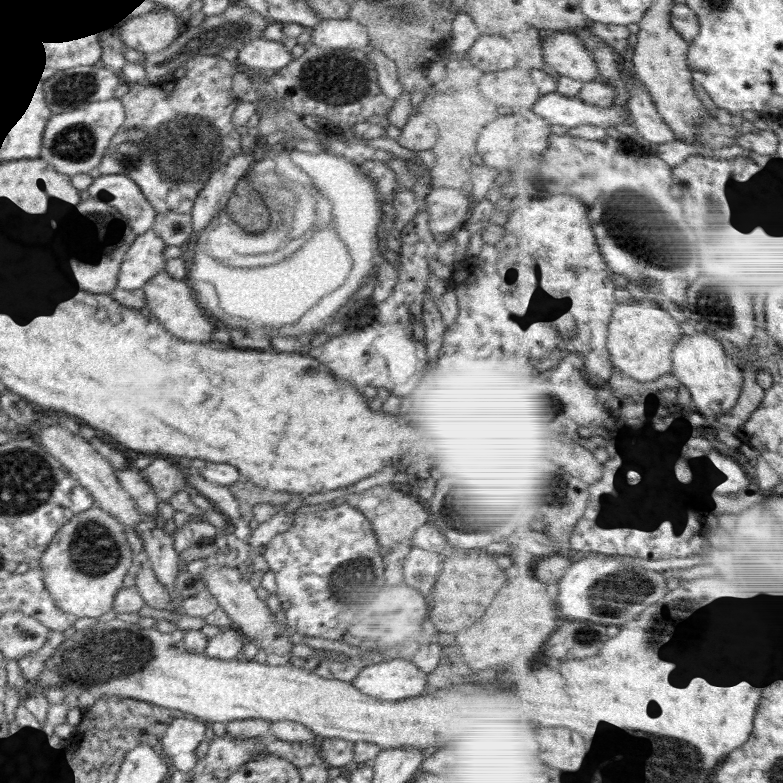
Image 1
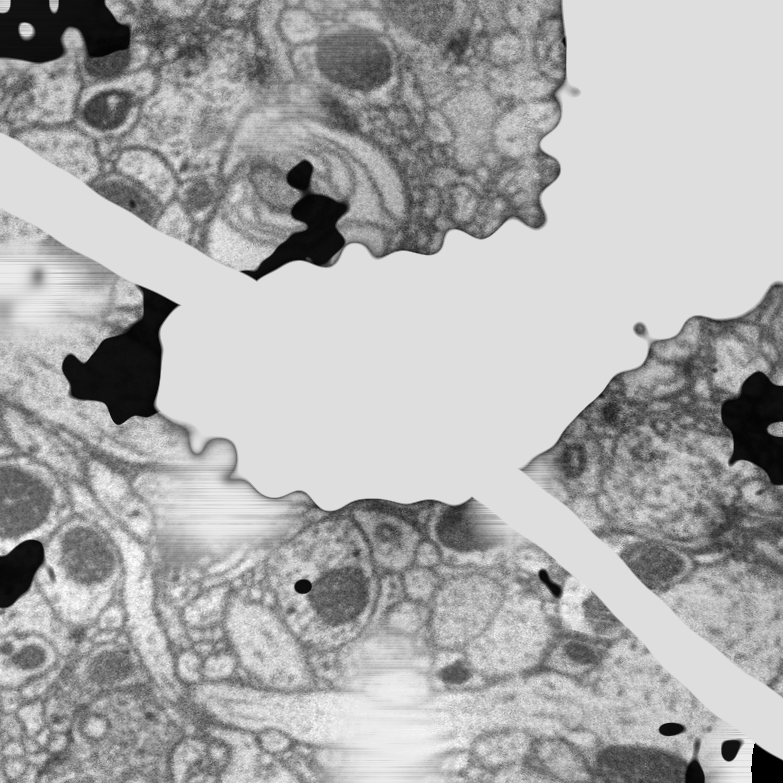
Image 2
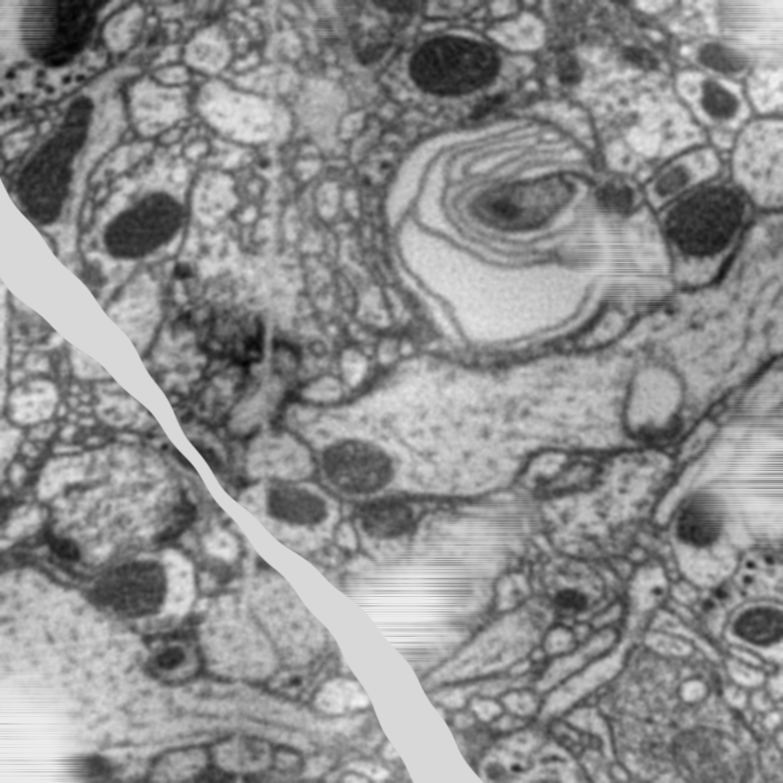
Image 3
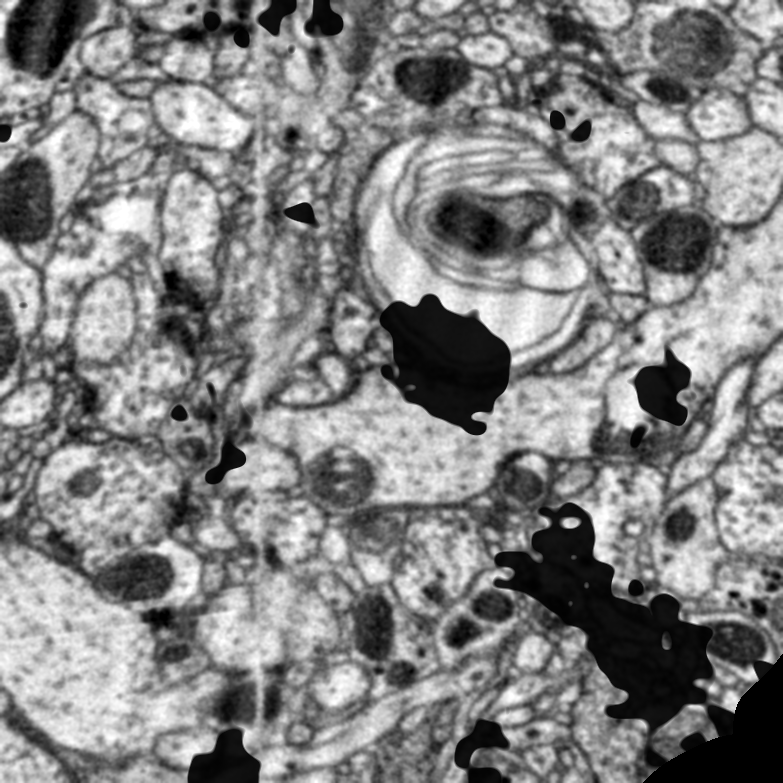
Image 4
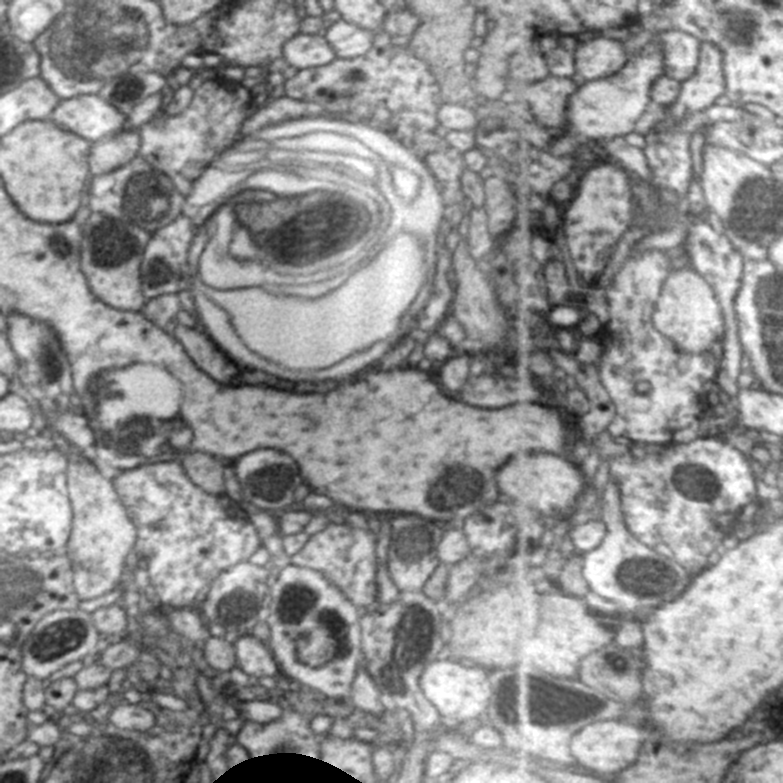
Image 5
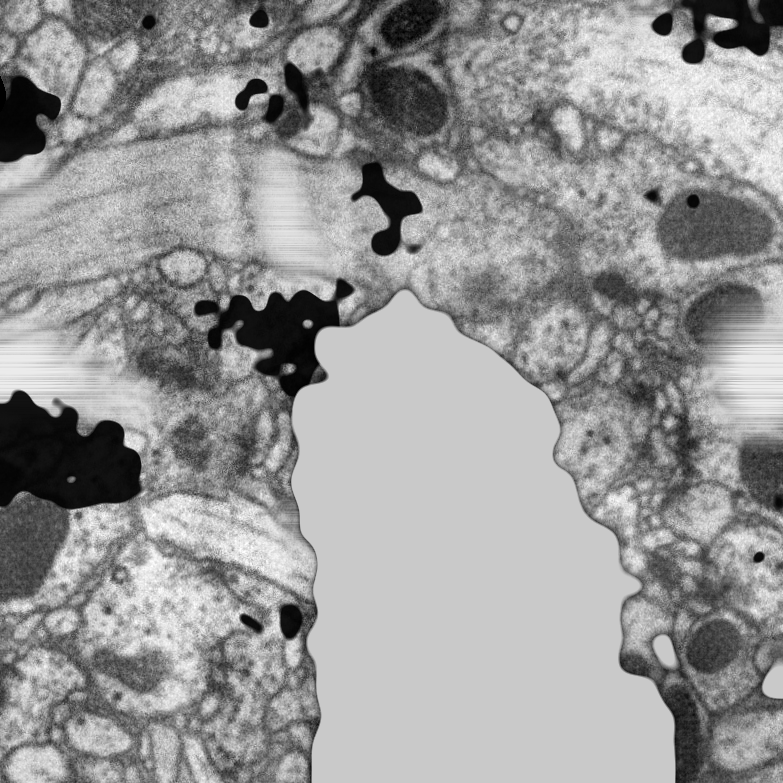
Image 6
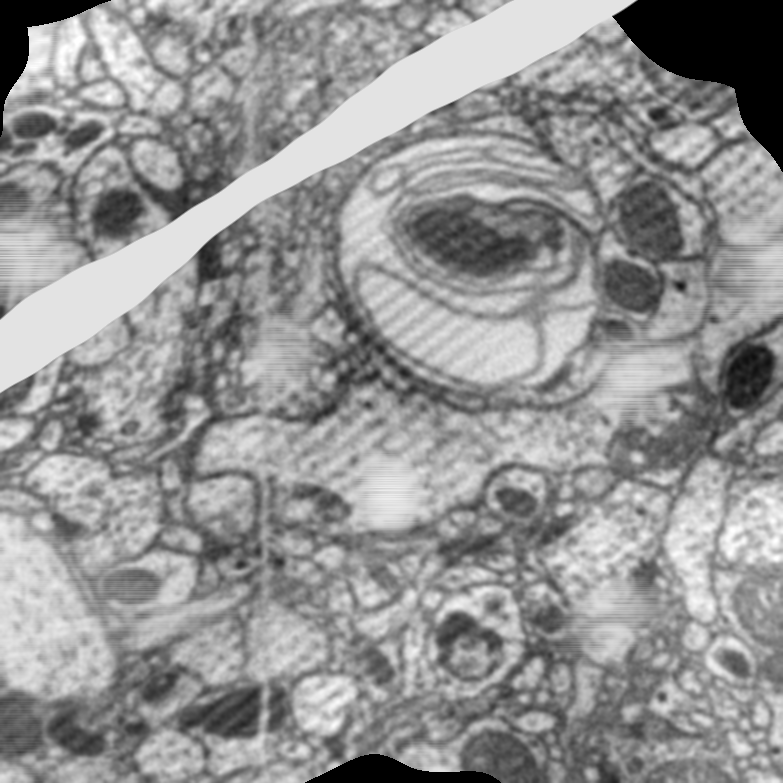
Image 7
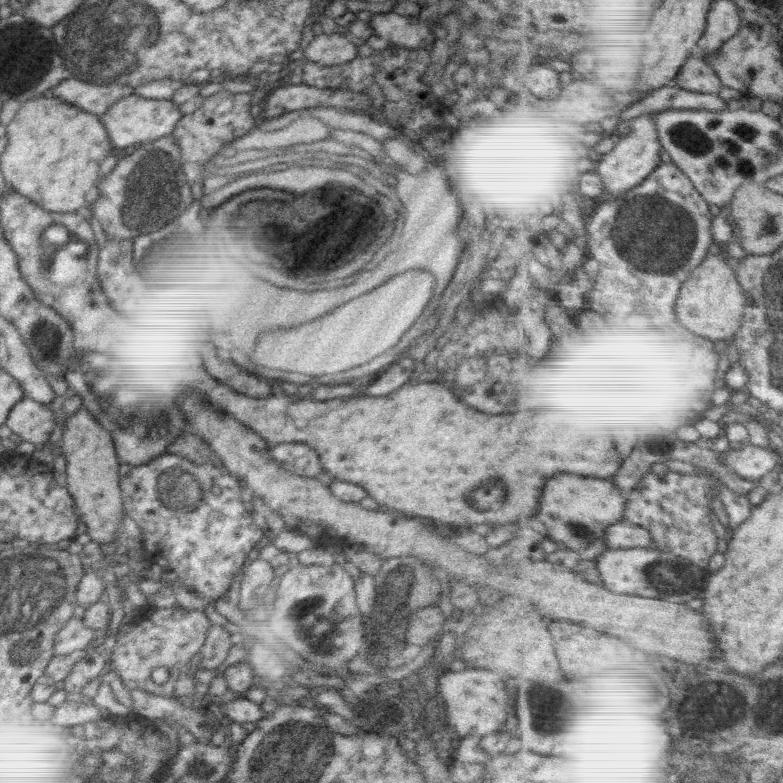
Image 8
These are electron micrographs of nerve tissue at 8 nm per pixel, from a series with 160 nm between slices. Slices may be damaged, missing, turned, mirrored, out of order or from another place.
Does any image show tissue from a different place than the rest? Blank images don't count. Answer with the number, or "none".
6

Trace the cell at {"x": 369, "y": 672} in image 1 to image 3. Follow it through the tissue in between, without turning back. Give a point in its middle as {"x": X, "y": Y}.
{"x": 339, "y": 696}

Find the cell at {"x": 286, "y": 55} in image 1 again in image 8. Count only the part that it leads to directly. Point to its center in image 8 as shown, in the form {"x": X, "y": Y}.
{"x": 332, "y": 50}

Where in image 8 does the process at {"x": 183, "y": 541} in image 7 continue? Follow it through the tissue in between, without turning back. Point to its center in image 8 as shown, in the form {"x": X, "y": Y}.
{"x": 626, "y": 534}

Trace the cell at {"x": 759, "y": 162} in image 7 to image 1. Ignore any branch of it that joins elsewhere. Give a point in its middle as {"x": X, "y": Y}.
{"x": 28, "y": 198}

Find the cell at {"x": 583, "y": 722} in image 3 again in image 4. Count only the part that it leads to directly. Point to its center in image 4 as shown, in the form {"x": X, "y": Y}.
{"x": 540, "y": 731}

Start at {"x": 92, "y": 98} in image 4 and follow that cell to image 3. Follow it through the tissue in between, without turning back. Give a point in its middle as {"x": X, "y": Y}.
{"x": 149, "y": 107}

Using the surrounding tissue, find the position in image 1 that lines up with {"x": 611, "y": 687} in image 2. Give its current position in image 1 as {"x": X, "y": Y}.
{"x": 621, "y": 672}

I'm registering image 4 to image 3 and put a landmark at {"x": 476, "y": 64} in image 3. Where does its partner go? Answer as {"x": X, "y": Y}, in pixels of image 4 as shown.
{"x": 457, "y": 78}

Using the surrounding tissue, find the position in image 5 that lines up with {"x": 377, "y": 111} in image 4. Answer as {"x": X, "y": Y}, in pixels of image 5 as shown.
{"x": 405, "y": 111}

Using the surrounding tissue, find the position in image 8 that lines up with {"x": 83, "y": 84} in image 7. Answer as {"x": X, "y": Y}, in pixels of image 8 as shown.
{"x": 697, "y": 88}

